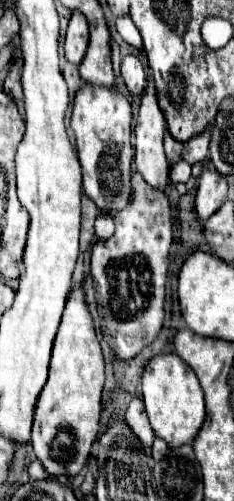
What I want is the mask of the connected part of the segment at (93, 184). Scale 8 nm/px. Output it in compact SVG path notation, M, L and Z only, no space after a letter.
M83 82L83 86L77 90L73 98L71 128L75 132L77 154L83 170L83 192L97 204L101 212L113 214L127 204L133 160L131 122L131 104L119 90L87 82Z

